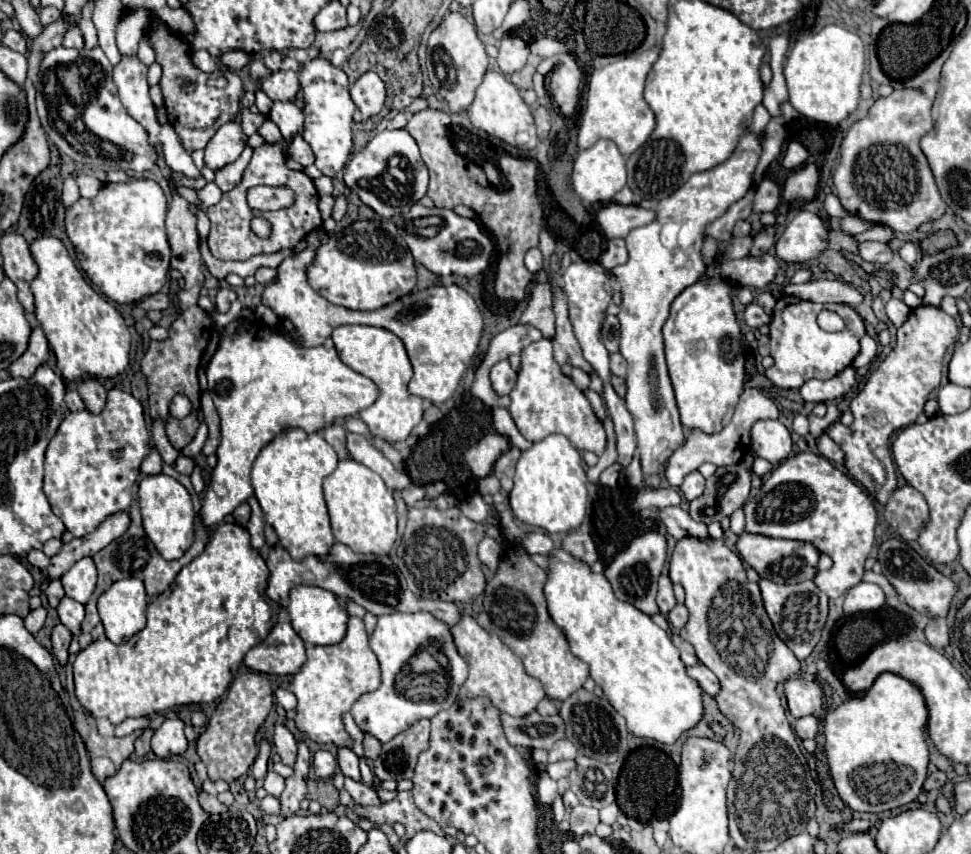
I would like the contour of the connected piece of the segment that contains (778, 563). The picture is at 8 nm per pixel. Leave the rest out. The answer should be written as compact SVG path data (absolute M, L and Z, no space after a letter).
M740 534L738 542L738 552L740 556L762 576L768 578L776 584L798 584L802 580L812 580L818 572L818 558L820 552L808 542L798 542L798 540L778 540L778 538L768 538L760 534Z

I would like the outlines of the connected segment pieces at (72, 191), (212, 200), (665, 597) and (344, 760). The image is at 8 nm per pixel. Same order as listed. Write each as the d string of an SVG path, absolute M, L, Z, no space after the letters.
M74 174L66 178L64 182L64 194L62 194L62 200L64 200L64 206L72 206L72 202L76 202L80 198L80 192L78 192L78 186L76 186L76 180L74 180Z
M208 182L208 184L198 192L198 196L200 196L200 200L202 200L202 208L206 210L208 206L220 202L220 198L222 198L222 190L220 190L214 182Z
M662 572L662 576L660 576L656 602L658 602L658 608L660 608L660 614L662 614L662 616L668 616L668 612L676 606L674 592L672 592L672 582L670 582L670 578L668 578L666 572Z
M338 748L338 766L346 778L352 778L360 782L360 768L358 768L358 756L350 748Z

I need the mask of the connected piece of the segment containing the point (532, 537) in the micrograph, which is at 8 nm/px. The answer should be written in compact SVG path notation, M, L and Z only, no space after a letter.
M530 532L528 538L524 540L524 546L530 554L542 554L542 556L550 556L554 552L554 542L542 534L542 532Z

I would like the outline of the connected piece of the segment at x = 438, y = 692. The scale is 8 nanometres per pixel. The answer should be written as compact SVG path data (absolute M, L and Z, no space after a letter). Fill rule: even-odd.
M396 612L378 616L378 626L370 636L370 648L378 656L382 670L382 684L372 694L364 694L364 698L360 698L352 706L352 718L362 732L372 734L380 742L388 742L396 734L410 728L414 722L422 718L432 718L440 710L448 708L456 700L458 690L468 676L466 662L462 660L462 656L454 646L450 626L432 616L430 612L412 612L412 614ZM432 638L442 642L442 648L450 660L450 686L420 686L420 682L414 682L412 674L404 674L404 668L408 666L408 660L414 656L414 652Z

